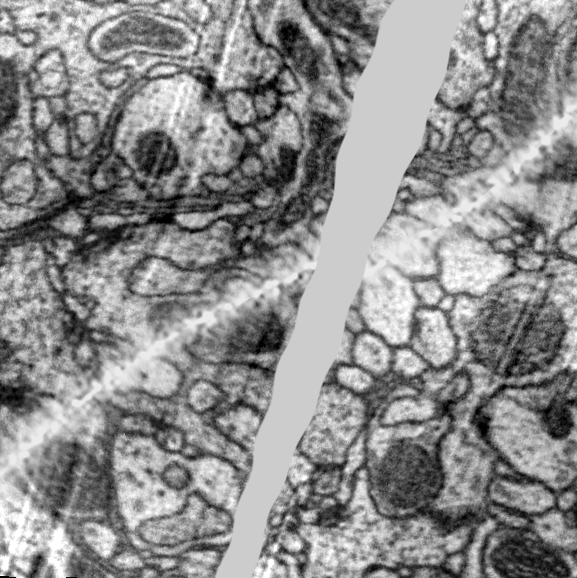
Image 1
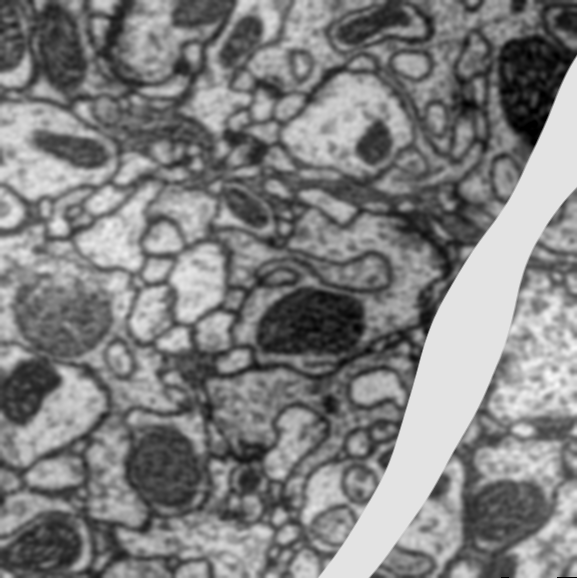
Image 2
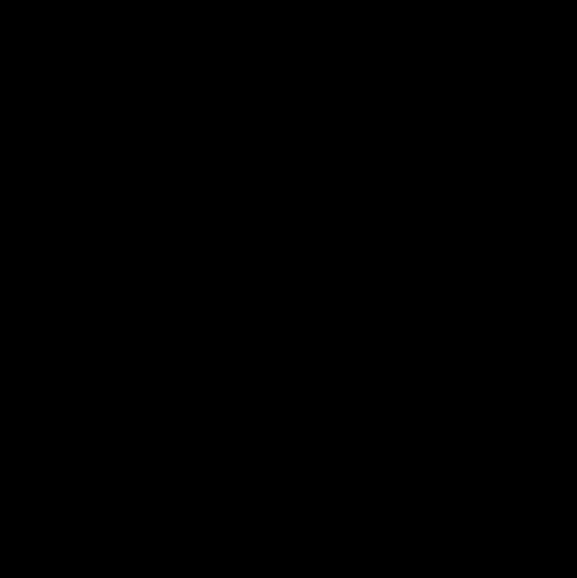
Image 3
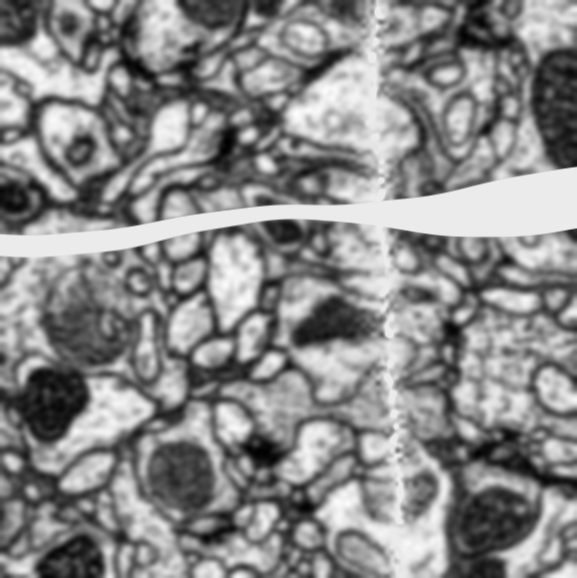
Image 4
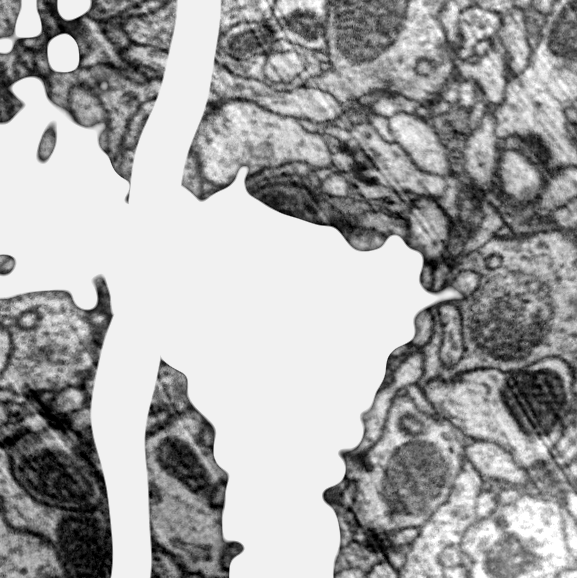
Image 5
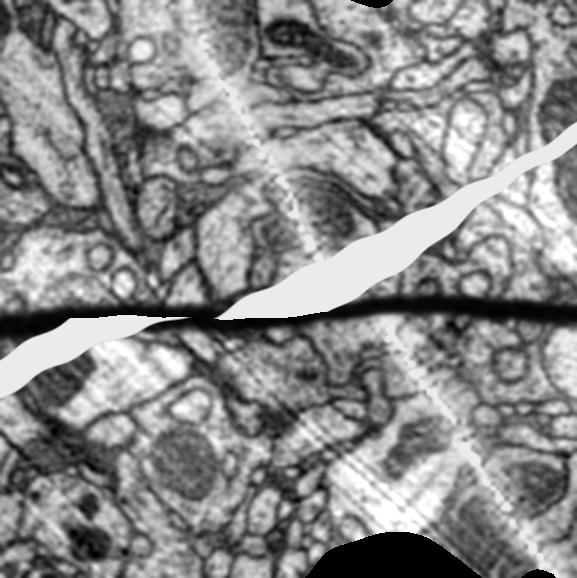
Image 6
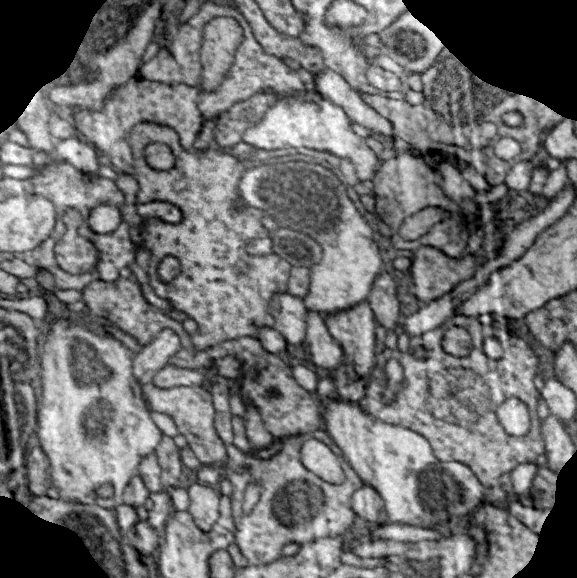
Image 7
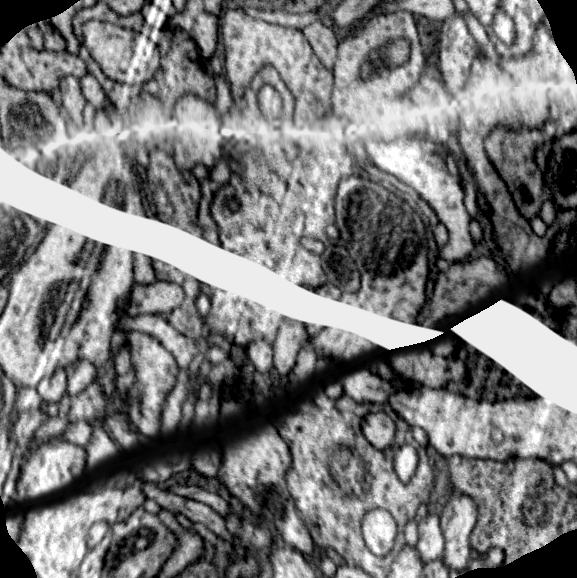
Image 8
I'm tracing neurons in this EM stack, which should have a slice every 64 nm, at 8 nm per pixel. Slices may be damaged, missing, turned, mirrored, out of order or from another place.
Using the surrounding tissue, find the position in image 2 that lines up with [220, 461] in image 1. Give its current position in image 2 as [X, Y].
[320, 468]

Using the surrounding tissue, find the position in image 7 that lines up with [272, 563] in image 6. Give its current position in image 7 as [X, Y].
[169, 549]

